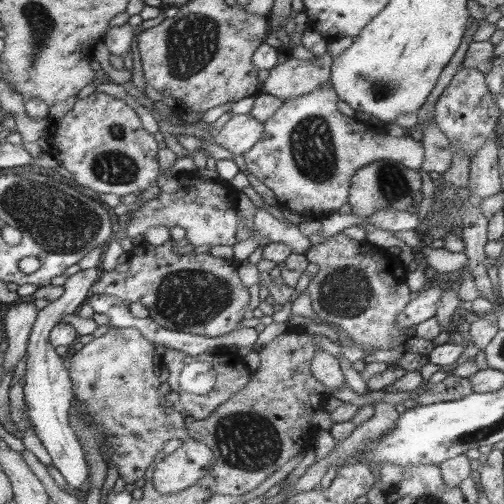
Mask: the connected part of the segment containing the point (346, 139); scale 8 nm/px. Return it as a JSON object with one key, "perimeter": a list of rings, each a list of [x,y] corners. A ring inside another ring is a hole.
{"perimeter":[[[329,82],[319,84],[309,94],[283,100],[281,108],[275,110],[267,122],[263,122],[265,124],[263,138],[251,148],[251,152],[243,156],[247,170],[275,194],[275,198],[279,200],[279,208],[295,210],[305,218],[319,218],[319,214],[331,214],[331,210],[337,210],[345,202],[349,202],[351,178],[363,166],[385,160],[391,164],[403,164],[407,170],[423,168],[425,150],[421,142],[415,142],[411,136],[391,138],[387,134],[371,134],[355,118],[347,118],[339,114],[335,108],[337,100],[339,96]]]}

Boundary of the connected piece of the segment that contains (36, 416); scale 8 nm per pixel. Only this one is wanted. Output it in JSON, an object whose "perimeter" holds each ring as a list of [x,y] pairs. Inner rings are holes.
{"perimeter":[[[99,266],[91,268],[91,270],[79,270],[73,276],[67,278],[67,282],[63,284],[65,292],[63,296],[59,296],[57,300],[49,302],[43,310],[37,312],[37,320],[31,328],[29,334],[29,342],[27,342],[27,364],[25,364],[25,384],[23,384],[23,400],[27,404],[27,420],[33,426],[39,442],[45,446],[45,450],[49,452],[51,460],[53,460],[53,468],[59,470],[59,474],[65,478],[67,482],[67,490],[77,492],[79,496],[83,496],[81,486],[83,482],[87,482],[87,464],[83,458],[83,450],[75,438],[75,434],[71,432],[69,424],[67,424],[67,410],[73,402],[73,384],[69,380],[69,368],[65,366],[65,356],[57,356],[53,344],[49,342],[49,332],[61,324],[61,318],[67,314],[77,314],[77,310],[87,302],[89,298],[89,290],[91,284],[99,278]]]}

